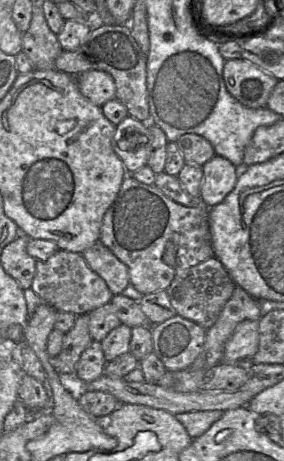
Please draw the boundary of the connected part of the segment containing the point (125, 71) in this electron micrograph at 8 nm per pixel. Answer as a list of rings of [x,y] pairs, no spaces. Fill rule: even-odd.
[[[95,25],[83,43],[72,51],[63,51],[55,61],[55,69],[66,72],[70,75],[79,75],[87,70],[99,70],[112,76],[116,86],[115,99],[120,101],[128,111],[128,115],[145,122],[150,116],[149,104],[147,100],[147,56],[141,51],[137,42],[134,40],[128,26],[124,25]]]

